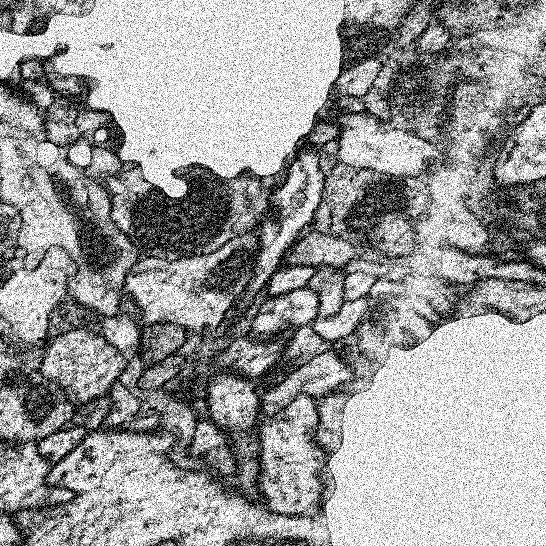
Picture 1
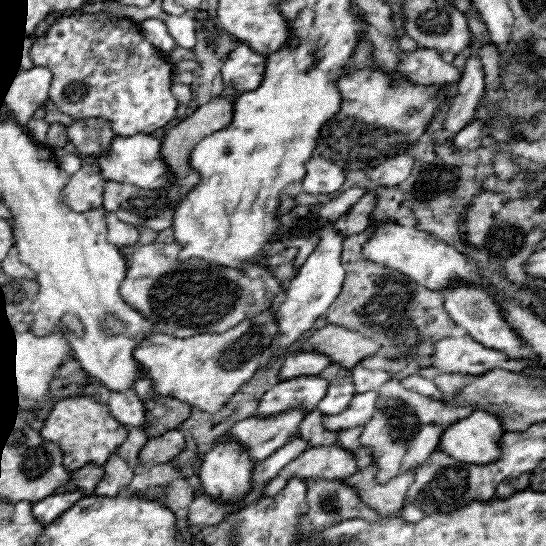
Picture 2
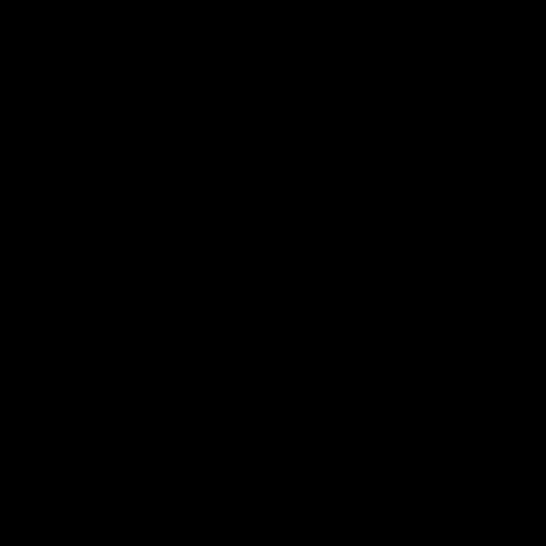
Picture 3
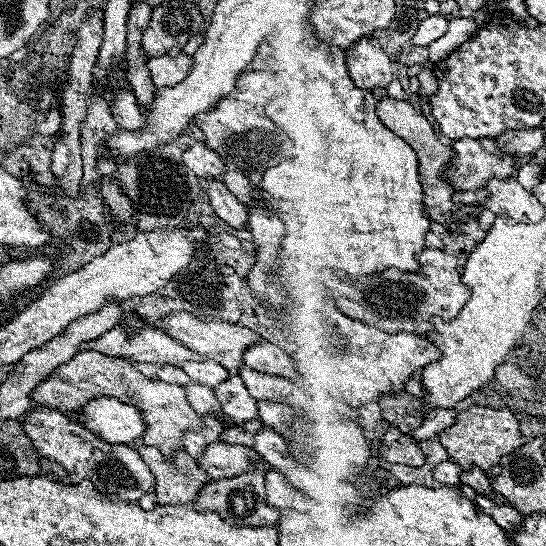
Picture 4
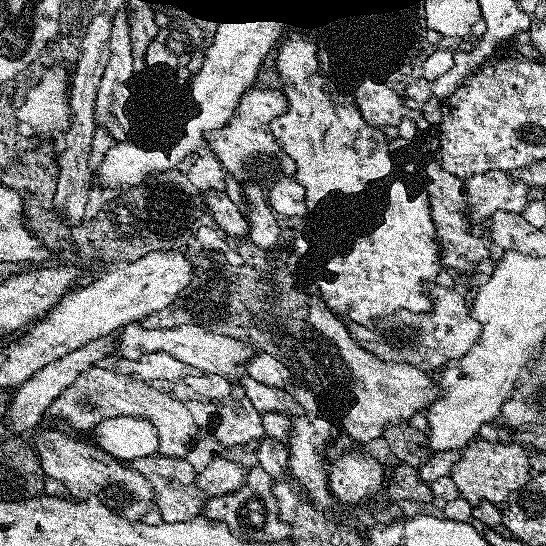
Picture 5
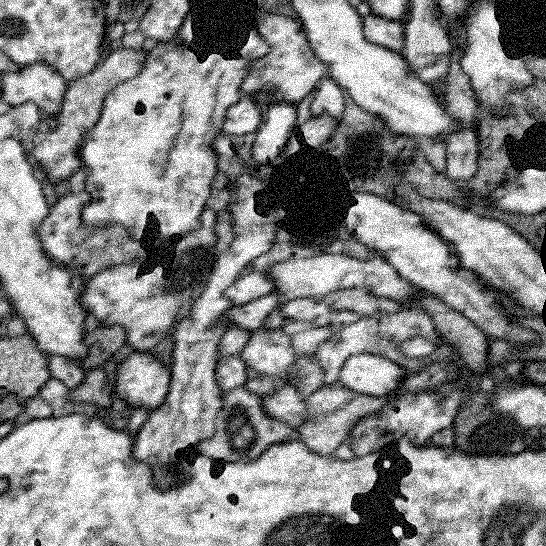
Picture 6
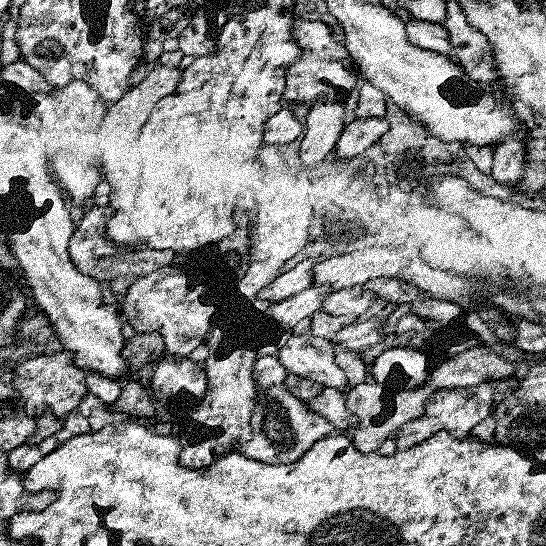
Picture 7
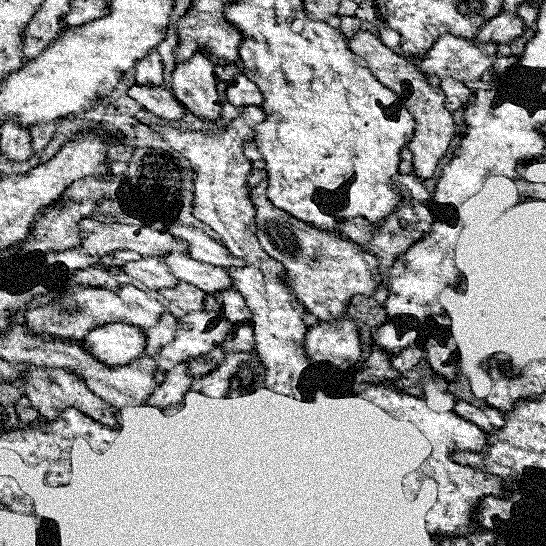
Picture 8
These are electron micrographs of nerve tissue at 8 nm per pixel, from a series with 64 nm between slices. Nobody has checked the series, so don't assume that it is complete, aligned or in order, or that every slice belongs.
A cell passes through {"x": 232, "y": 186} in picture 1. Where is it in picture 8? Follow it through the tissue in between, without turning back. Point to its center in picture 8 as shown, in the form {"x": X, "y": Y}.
{"x": 413, "y": 219}

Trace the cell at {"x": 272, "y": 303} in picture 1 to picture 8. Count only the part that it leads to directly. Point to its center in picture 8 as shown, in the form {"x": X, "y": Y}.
{"x": 213, "y": 279}

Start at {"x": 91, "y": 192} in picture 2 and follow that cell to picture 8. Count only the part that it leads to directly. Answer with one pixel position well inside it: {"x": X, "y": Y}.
{"x": 457, "y": 95}

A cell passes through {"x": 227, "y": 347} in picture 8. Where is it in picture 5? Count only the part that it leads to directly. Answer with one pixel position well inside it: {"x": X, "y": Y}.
{"x": 274, "y": 456}

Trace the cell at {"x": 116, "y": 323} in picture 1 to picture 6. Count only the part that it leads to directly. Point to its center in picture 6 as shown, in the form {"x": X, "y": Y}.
{"x": 71, "y": 374}

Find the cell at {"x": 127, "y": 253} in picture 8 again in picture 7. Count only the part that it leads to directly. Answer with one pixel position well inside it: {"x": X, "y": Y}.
{"x": 392, "y": 290}

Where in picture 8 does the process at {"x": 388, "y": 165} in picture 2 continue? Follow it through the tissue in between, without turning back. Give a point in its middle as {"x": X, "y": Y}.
{"x": 149, "y": 70}

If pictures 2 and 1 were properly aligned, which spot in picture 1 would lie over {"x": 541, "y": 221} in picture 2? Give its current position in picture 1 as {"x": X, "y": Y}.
{"x": 507, "y": 124}

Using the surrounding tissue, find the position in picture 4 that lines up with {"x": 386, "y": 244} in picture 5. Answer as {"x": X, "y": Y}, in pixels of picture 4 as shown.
{"x": 377, "y": 208}

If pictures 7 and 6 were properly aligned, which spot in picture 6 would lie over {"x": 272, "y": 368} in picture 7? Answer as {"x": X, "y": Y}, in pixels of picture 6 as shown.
{"x": 236, "y": 366}

